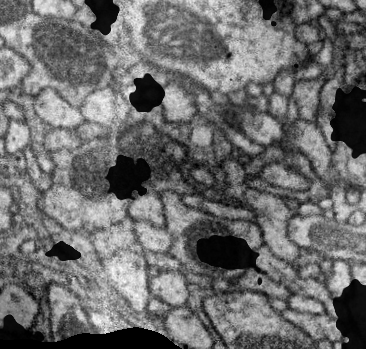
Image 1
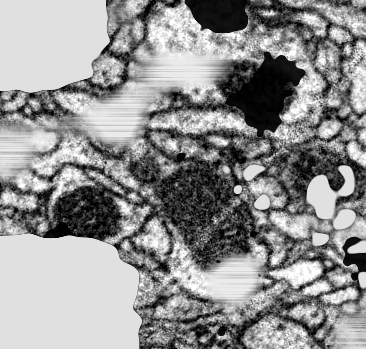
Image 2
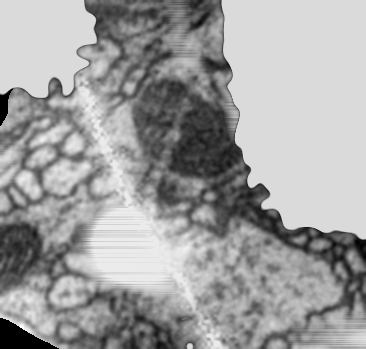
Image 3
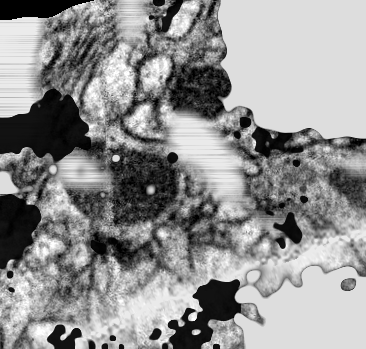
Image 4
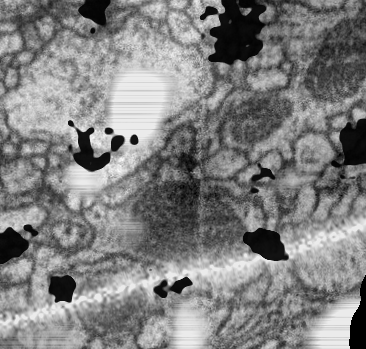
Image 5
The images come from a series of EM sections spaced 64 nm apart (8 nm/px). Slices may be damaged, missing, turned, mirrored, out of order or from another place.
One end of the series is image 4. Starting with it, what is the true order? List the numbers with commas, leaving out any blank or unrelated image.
4, 3, 5, 2, 1

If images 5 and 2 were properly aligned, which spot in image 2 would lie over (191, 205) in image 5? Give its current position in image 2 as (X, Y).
(223, 200)

